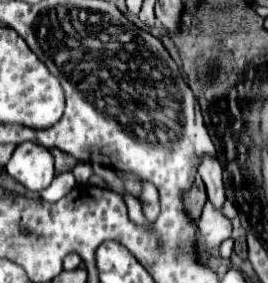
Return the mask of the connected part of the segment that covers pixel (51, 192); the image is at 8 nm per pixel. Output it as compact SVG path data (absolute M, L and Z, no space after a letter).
M70 172L60 174L60 176L56 176L54 182L40 194L40 198L42 198L42 200L48 200L48 202L56 202L56 200L60 200L66 192L70 192L70 190L74 188L74 184L76 184L76 180L74 180L74 176L72 176Z

